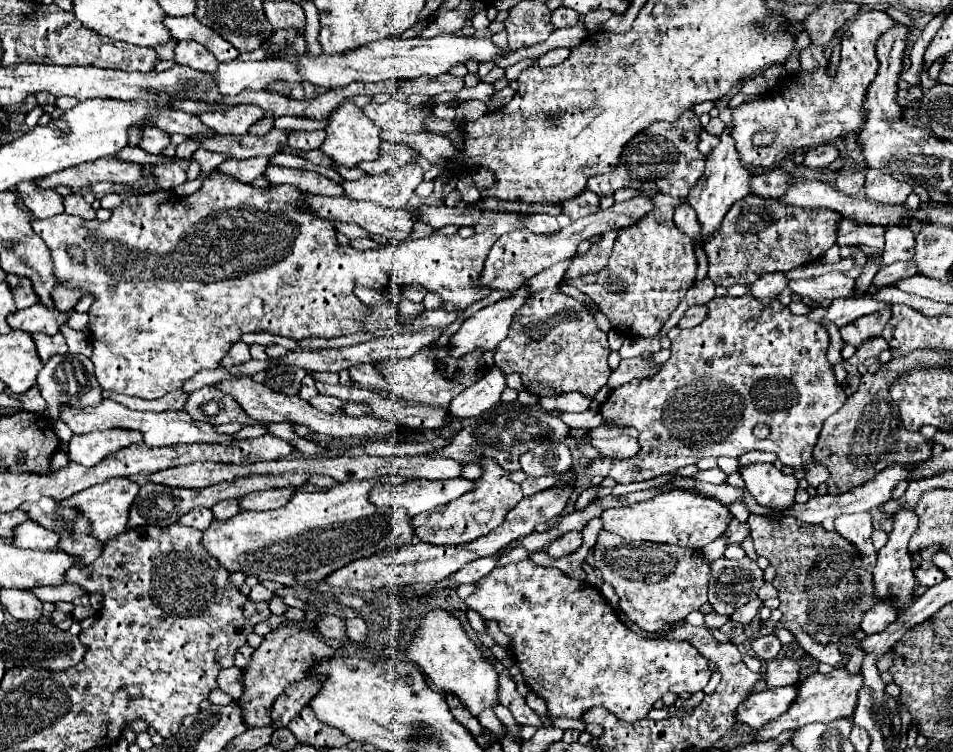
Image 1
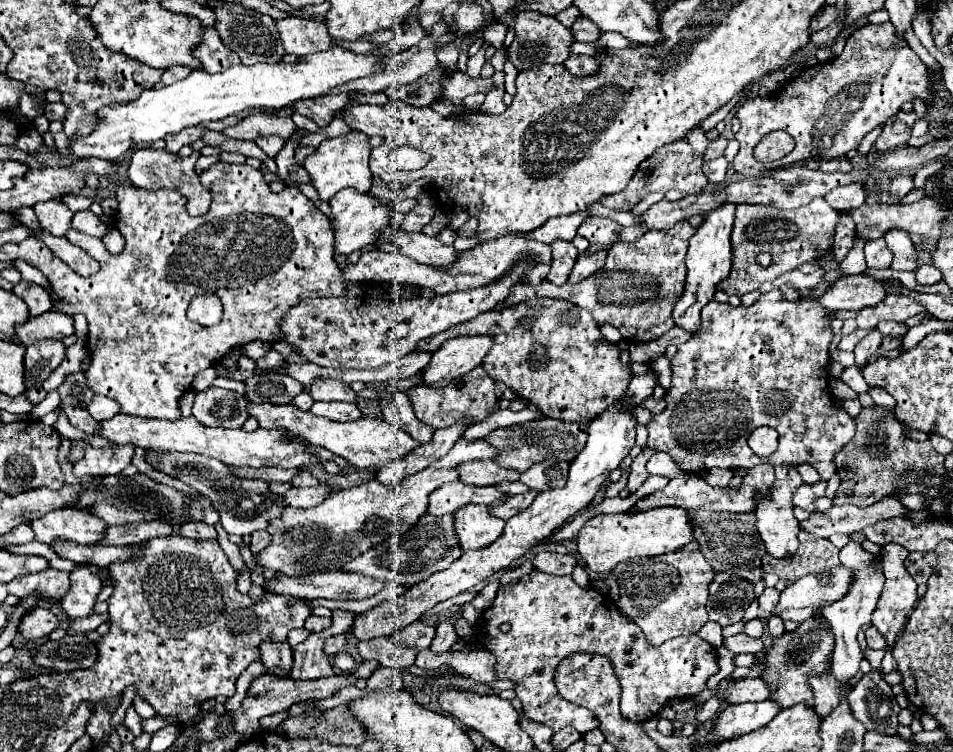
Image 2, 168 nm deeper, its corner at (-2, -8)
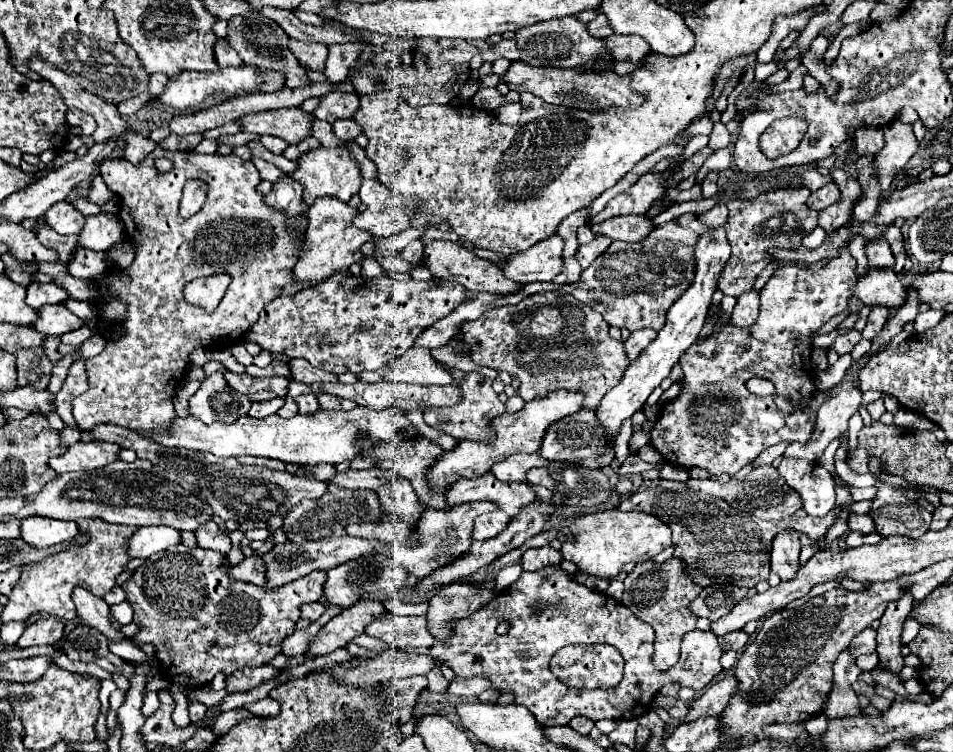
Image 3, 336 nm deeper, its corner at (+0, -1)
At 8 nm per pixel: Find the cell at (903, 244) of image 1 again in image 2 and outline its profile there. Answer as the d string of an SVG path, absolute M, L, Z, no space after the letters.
M889 230L887 236L885 236L885 242L895 254L893 264L891 264L893 270L909 270L909 272L913 272L917 268L917 252L915 252L915 246L913 246L907 232Z

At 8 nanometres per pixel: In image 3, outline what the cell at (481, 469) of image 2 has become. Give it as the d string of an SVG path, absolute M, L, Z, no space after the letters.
M517 453L509 459L503 459L501 463L495 463L489 473L497 475L501 481L525 481L525 473L531 467L545 467L549 461L541 459L539 453Z

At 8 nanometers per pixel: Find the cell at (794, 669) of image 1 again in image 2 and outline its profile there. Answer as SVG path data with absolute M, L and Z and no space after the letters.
M743 678L725 690L723 702L743 704L743 702L763 702L767 698L769 698L767 682L763 682L761 678Z

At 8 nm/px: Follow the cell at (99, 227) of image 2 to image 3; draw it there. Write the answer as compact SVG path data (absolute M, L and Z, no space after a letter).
M99 213L85 217L85 227L79 233L79 243L91 251L105 253L115 241L121 241L123 237L125 229L121 217L115 213Z

